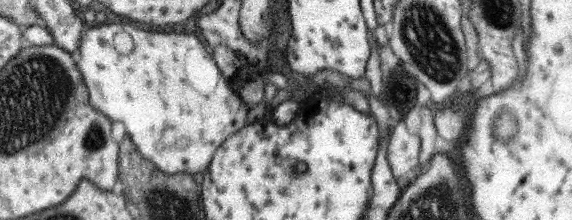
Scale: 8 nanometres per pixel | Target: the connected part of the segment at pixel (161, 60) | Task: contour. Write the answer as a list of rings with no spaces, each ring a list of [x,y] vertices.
[[[106,22],[93,24],[86,27],[83,37],[81,37],[81,43],[79,43],[79,49],[76,50],[74,56],[77,59],[81,76],[83,76],[83,82],[88,88],[89,102],[92,103],[93,108],[103,112],[111,122],[121,122],[125,126],[126,135],[129,135],[131,140],[133,140],[137,151],[167,175],[187,173],[192,176],[194,173],[204,173],[214,157],[215,150],[221,143],[230,135],[237,133],[239,129],[245,127],[245,123],[247,123],[247,115],[249,115],[250,108],[237,92],[237,79],[232,81],[229,81],[229,78],[225,79],[225,75],[219,71],[214,58],[211,57],[211,51],[207,48],[206,43],[198,32],[192,33],[191,30],[188,30],[179,34],[175,32],[146,31],[139,26],[133,26],[132,23]]]

